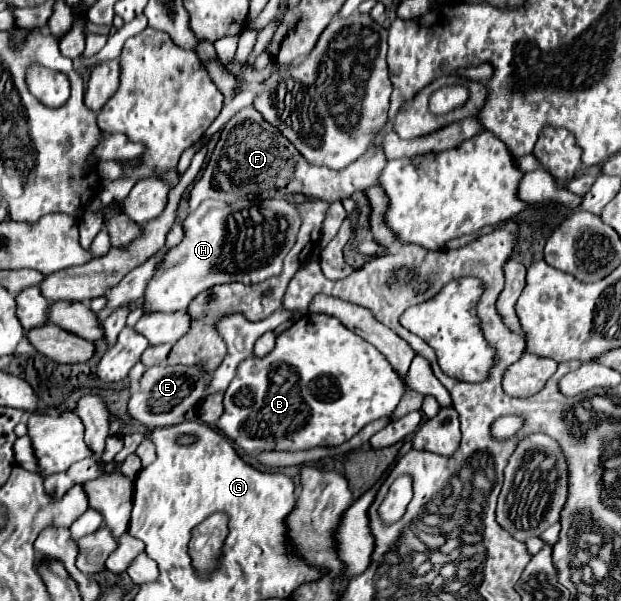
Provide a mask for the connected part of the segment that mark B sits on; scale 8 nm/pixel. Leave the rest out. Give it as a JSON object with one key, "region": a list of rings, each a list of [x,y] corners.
{"region":[[[305,315],[287,331],[277,335],[275,349],[265,357],[247,357],[239,363],[235,379],[223,397],[223,415],[217,427],[247,453],[253,451],[297,451],[309,447],[333,447],[341,443],[321,441],[321,437],[351,439],[367,423],[389,417],[403,395],[403,383],[389,361],[365,339],[341,325],[331,315]]]}

